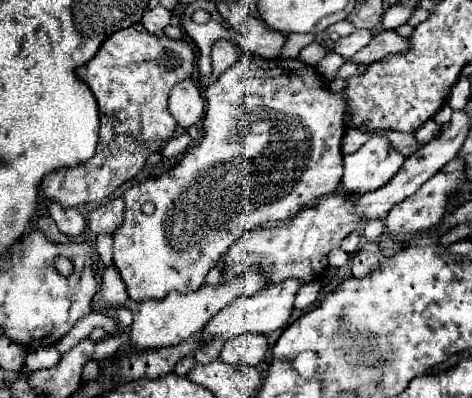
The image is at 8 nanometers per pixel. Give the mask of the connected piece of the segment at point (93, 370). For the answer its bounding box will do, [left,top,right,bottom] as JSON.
[81,361,99,381]

